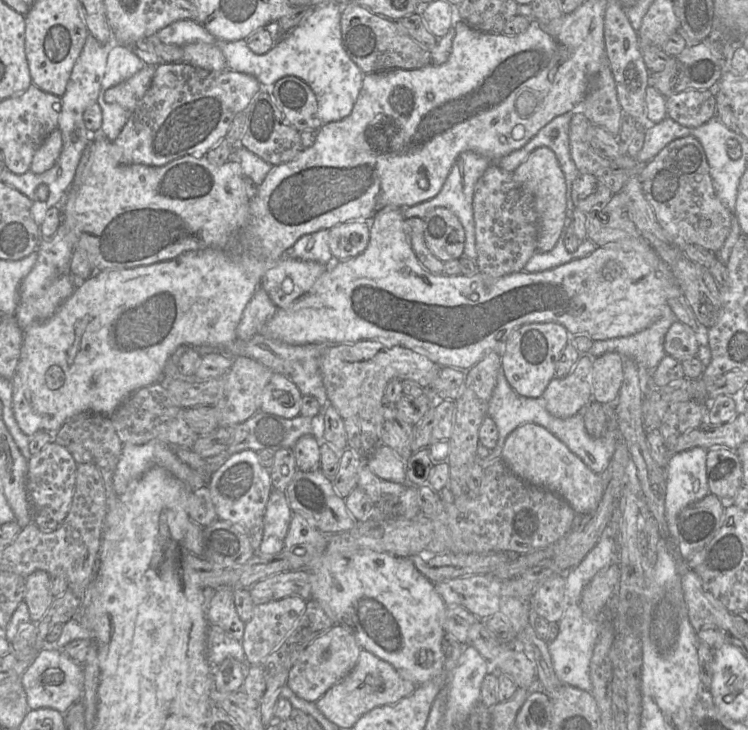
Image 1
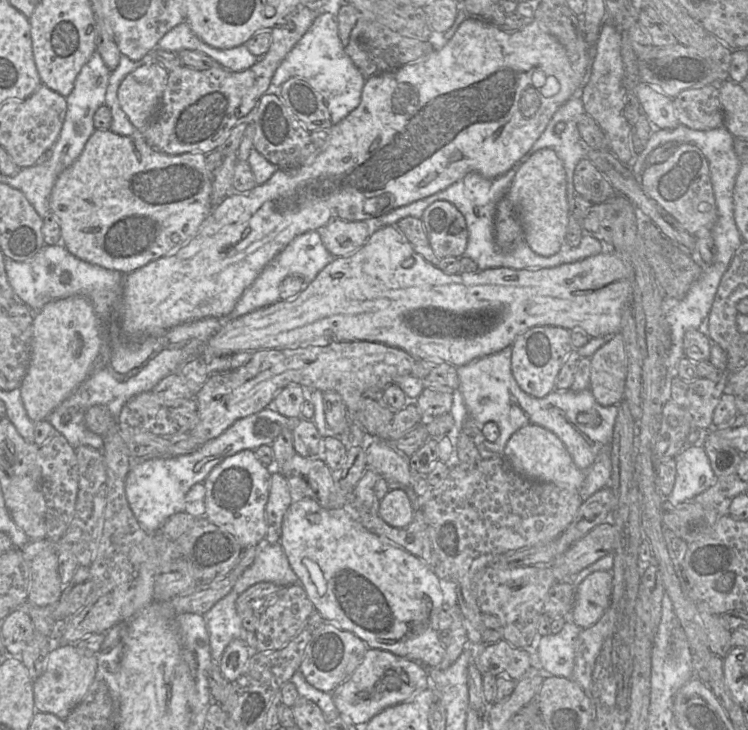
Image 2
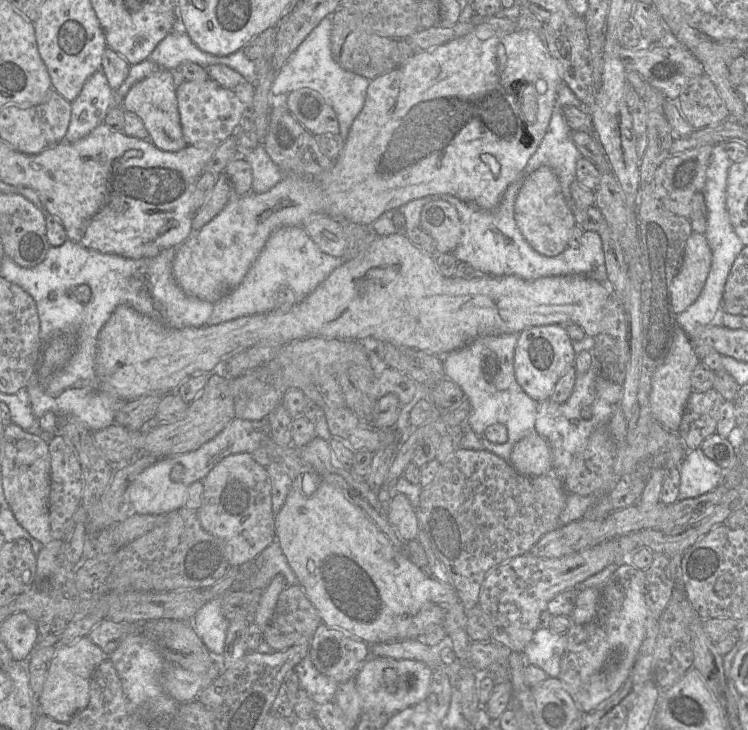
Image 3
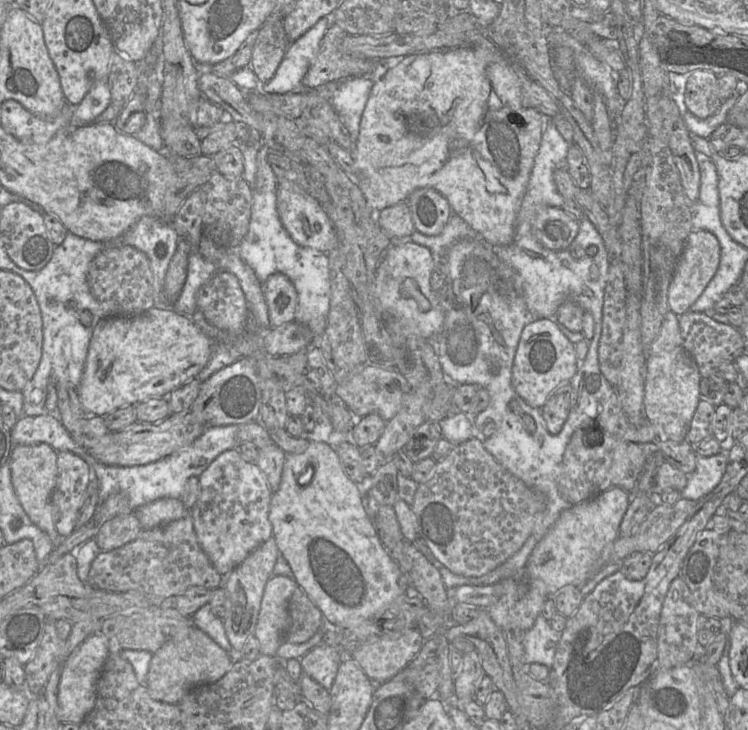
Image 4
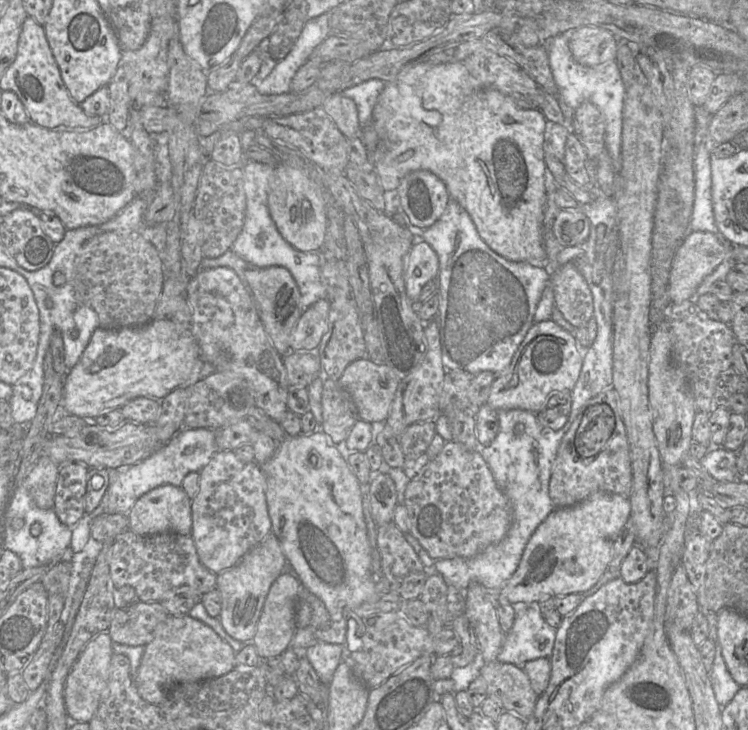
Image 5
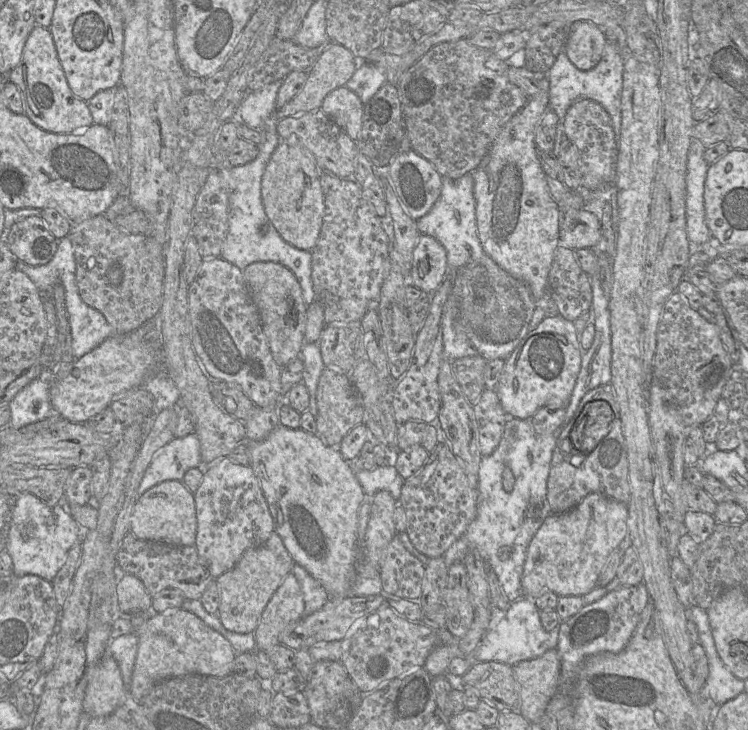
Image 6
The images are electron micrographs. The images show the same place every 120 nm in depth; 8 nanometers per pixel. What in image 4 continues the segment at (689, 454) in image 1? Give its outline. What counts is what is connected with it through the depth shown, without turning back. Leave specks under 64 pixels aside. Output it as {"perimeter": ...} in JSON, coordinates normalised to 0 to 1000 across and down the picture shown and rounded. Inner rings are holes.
{"perimeter":[[[963,619],[952,625],[930,627],[930,640],[924,649],[917,649],[918,663],[909,673],[909,679],[933,686],[949,675],[964,659],[973,633],[973,622]]]}

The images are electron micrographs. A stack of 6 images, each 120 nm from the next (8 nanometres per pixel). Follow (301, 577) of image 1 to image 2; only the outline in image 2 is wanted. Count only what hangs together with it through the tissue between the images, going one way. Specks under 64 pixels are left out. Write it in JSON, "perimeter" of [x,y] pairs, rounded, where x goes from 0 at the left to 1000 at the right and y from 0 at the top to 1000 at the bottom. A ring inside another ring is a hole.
{"perimeter":[[[348,797],[328,808],[316,822],[316,837],[324,847],[346,845],[354,834],[366,826],[377,804],[362,797]]]}

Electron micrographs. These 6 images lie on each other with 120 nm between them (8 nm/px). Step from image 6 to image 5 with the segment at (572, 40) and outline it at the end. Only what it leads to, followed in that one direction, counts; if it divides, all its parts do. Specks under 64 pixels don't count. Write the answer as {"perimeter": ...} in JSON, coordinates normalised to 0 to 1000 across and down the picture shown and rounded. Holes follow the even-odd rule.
{"perimeter":[[[797,36],[759,41],[761,64],[767,81],[781,90],[798,90],[824,82],[826,55],[814,42]]]}

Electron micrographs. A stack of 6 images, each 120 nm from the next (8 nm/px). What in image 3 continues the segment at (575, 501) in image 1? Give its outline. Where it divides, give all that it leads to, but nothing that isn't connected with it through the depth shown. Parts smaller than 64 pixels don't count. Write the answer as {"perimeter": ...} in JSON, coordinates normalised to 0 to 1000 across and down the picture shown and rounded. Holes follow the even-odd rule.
{"perimeter":[[[717,592],[693,604],[679,633],[694,649],[713,653],[738,649],[738,629],[734,610]]]}

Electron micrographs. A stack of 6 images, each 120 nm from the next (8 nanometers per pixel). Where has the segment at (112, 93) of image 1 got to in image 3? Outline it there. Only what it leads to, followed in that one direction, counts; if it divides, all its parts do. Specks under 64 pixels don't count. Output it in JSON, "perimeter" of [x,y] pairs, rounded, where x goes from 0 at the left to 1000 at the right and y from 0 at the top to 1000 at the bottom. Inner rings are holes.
{"perimeter":[[[214,95],[194,108],[180,114],[170,126],[163,148],[182,156],[191,167],[199,193],[211,204],[226,208],[239,207],[250,200],[241,170],[235,119],[239,116],[239,101]]]}

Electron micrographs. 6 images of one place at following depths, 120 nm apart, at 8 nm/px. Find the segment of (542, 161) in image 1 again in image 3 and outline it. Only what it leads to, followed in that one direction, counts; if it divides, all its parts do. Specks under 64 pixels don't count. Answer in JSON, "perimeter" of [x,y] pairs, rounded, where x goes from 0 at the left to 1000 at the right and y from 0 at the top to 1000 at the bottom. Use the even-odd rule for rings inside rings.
{"perimeter":[[[733,227],[721,229],[701,248],[689,274],[687,299],[710,340],[730,352],[742,352],[759,338],[763,318],[770,308],[765,286],[751,266],[747,247]]]}

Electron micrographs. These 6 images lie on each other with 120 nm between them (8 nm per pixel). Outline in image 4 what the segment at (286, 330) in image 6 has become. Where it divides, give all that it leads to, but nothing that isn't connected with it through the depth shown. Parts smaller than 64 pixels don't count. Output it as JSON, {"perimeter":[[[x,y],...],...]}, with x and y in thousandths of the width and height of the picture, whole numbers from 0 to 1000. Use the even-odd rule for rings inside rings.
{"perimeter":[[[366,374],[350,389],[358,422],[361,448],[369,449],[394,438],[398,404],[389,384],[377,374]]]}

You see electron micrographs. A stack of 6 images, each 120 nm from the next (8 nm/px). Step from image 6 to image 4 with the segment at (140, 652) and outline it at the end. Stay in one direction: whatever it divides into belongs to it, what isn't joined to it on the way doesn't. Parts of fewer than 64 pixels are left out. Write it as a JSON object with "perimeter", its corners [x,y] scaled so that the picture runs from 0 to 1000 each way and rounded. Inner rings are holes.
{"perimeter":[[[257,855],[239,862],[229,875],[203,896],[195,942],[203,958],[238,964],[258,942],[294,932],[307,918],[311,907],[299,889]]]}

